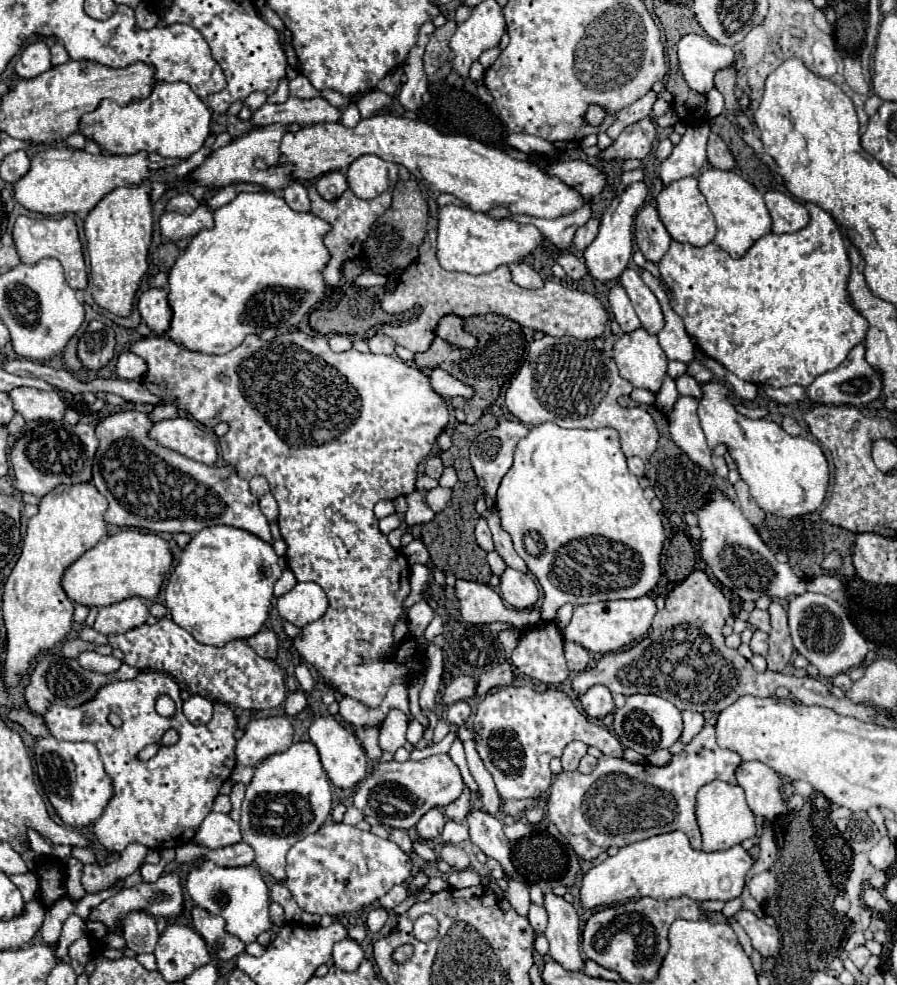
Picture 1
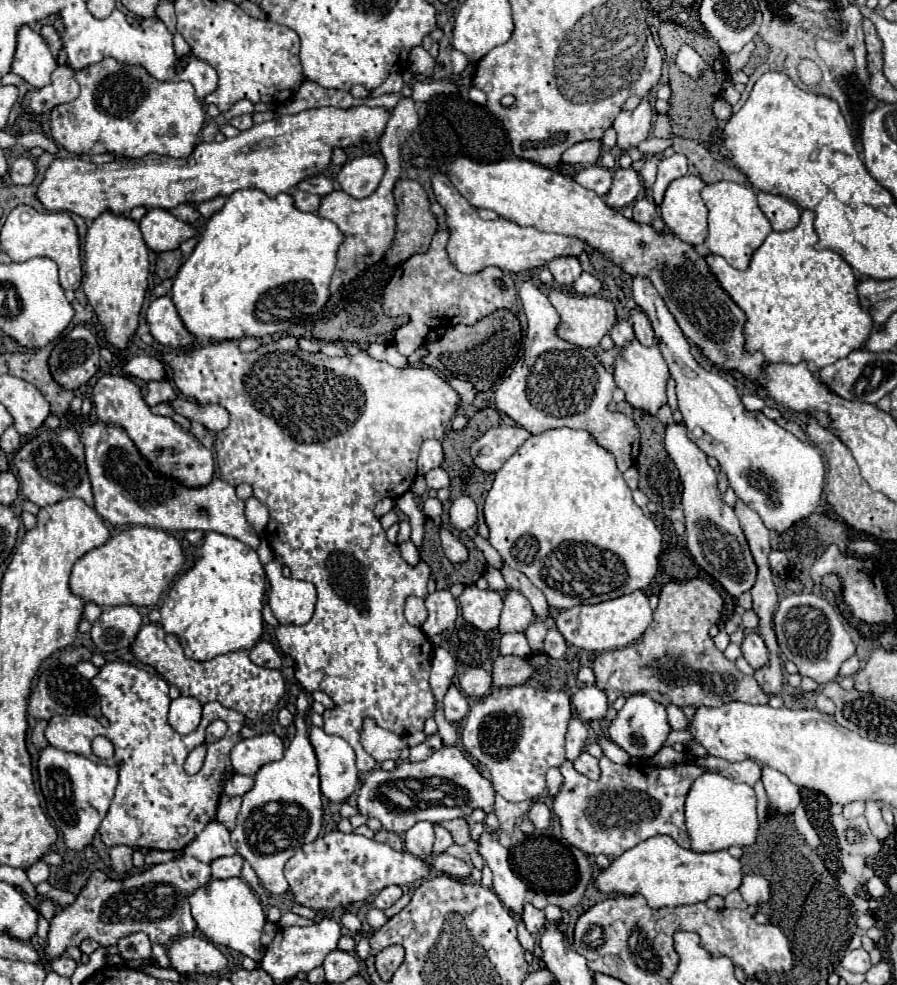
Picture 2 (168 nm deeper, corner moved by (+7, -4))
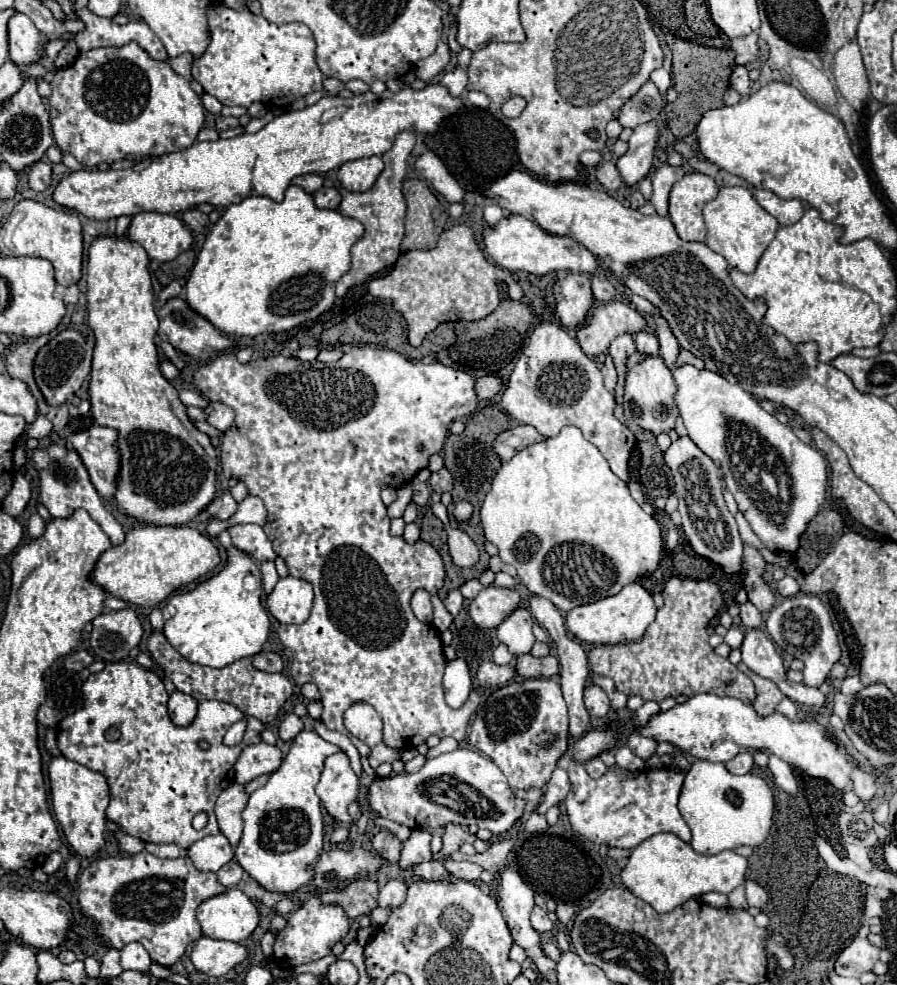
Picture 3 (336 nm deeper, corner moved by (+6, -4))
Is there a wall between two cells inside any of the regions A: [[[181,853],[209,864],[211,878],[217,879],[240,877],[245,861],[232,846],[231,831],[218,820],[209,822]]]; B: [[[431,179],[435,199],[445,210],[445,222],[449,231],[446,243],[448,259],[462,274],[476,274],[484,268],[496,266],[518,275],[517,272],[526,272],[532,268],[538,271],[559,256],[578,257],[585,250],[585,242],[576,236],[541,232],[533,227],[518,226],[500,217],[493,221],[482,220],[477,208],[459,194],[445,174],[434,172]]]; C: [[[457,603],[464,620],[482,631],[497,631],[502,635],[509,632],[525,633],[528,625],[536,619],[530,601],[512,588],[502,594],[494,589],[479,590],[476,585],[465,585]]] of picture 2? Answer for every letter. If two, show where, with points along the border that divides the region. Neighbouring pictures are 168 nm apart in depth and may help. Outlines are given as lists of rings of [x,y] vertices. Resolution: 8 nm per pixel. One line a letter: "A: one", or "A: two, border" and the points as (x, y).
A: two, border (236, 853), (216, 857), (209, 865)
B: one
C: two, border (503, 594), (500, 612), (496, 630)

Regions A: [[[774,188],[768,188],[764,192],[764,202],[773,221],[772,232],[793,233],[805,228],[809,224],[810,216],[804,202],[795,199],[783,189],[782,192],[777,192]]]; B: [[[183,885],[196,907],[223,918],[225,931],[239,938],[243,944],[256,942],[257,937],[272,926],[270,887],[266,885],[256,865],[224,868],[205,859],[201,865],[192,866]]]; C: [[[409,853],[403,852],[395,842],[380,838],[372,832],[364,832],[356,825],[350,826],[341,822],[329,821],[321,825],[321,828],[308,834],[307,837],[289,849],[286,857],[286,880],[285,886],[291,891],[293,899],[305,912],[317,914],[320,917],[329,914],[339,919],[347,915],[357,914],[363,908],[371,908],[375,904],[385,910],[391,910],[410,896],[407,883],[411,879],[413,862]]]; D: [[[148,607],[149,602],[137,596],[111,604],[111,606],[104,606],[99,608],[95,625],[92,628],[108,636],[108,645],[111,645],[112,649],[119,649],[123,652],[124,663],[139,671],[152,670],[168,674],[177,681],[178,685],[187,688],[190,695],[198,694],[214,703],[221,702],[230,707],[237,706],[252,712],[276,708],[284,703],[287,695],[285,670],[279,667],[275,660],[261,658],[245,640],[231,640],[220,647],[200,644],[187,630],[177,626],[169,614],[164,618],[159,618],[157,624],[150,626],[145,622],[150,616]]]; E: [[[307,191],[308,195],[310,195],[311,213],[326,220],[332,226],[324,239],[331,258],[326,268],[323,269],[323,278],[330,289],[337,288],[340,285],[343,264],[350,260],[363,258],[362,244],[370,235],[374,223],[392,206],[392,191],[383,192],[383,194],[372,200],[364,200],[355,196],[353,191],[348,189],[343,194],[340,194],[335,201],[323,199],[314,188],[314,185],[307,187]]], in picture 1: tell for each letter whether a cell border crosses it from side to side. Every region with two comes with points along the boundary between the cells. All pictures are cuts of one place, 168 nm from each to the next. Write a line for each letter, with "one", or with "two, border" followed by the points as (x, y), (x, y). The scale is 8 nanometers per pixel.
A: one
B: one
C: two, border (406, 884), (396, 883), (377, 903)
D: two, border (145, 624), (141, 623), (124, 633), (116, 633), (108, 637)
E: one

